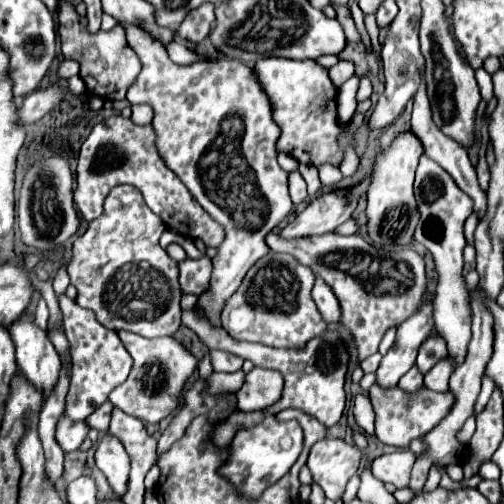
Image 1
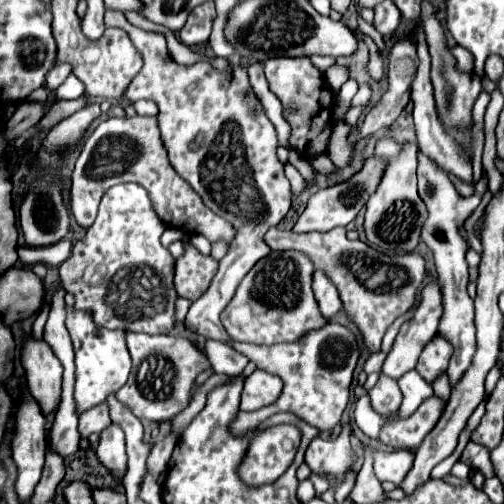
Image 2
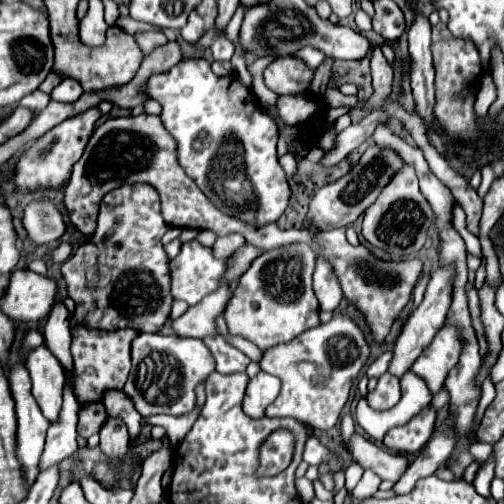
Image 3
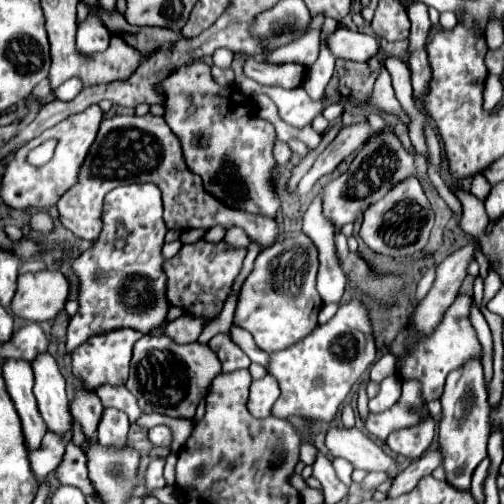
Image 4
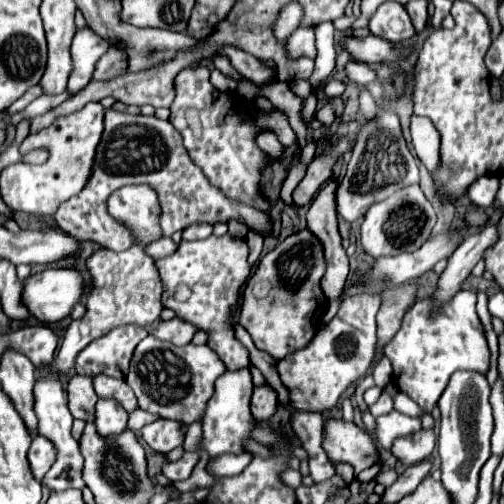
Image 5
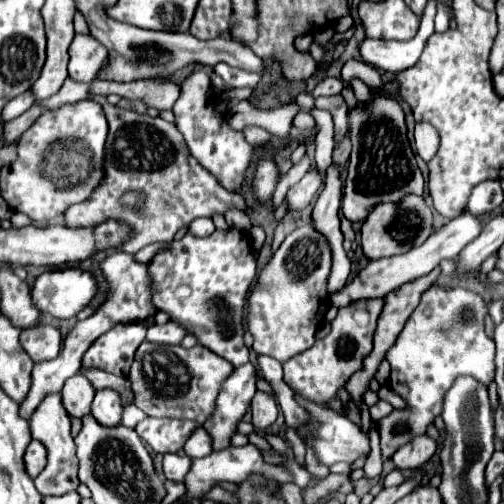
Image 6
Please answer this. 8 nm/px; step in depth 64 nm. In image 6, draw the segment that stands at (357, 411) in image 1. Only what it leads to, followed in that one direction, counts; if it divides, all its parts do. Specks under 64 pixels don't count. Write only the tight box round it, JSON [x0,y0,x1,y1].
[378,288,494,458]

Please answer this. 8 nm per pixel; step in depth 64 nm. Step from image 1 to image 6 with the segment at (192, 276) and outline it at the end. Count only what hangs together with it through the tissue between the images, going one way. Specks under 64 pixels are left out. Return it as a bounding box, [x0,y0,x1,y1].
[150,230,256,368]

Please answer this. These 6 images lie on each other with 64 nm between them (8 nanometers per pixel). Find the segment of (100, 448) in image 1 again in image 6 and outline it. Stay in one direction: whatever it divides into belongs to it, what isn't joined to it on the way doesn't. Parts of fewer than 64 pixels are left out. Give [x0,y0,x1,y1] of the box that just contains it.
[92,390,124,428]

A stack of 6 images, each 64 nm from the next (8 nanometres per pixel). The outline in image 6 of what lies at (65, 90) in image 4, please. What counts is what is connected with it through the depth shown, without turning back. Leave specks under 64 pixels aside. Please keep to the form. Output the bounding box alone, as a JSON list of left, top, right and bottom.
[68,34,108,82]

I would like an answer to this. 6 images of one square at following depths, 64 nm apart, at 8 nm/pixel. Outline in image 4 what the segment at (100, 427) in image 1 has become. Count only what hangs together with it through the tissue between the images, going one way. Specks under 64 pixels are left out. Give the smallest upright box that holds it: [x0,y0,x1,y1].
[70,388,104,438]

